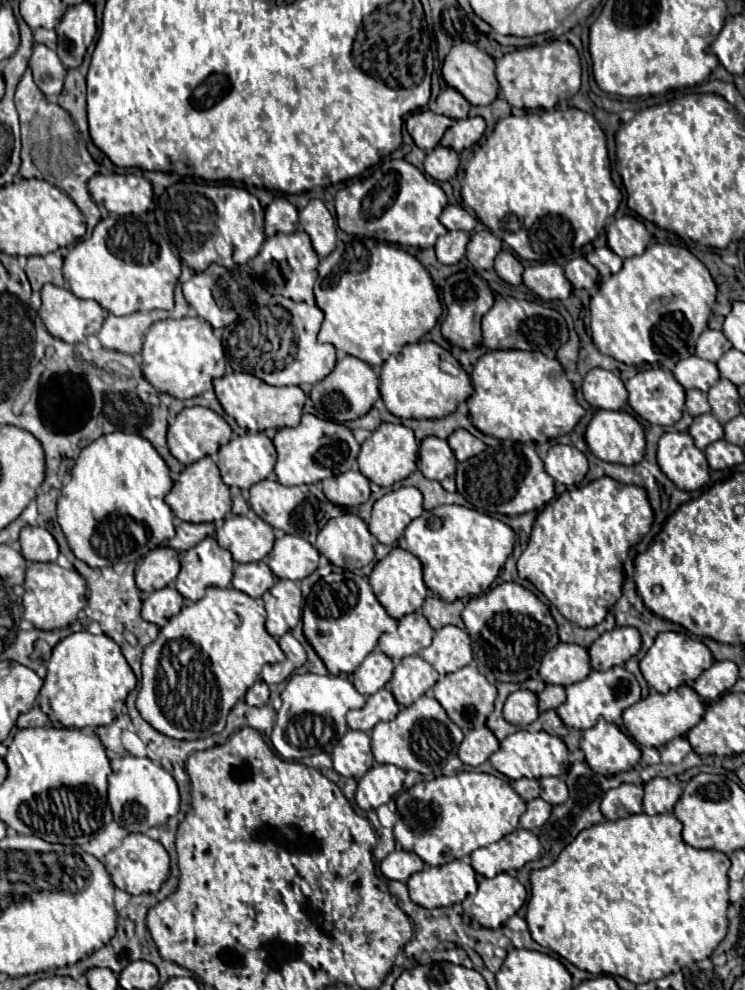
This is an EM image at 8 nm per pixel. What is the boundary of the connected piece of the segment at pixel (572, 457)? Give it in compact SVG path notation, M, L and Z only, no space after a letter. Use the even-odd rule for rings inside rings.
M555 444L545 458L547 474L561 484L577 484L587 474L587 458L575 446Z

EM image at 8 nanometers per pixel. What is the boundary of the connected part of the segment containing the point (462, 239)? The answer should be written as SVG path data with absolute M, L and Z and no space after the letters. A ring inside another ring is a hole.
M447 232L435 244L435 254L441 264L457 264L465 256L465 246L469 242L467 232Z

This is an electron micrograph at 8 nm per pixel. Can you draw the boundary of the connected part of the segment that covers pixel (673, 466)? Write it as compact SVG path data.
M665 432L657 446L657 462L665 476L685 492L693 492L709 482L707 458L695 448L687 432Z

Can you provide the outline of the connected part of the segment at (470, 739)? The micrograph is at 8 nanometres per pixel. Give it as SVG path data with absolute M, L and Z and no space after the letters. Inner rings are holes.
M481 726L481 728L473 728L463 744L459 746L459 758L463 764L467 766L479 766L483 764L495 750L499 748L499 740L495 738L495 734L487 728L487 726Z

